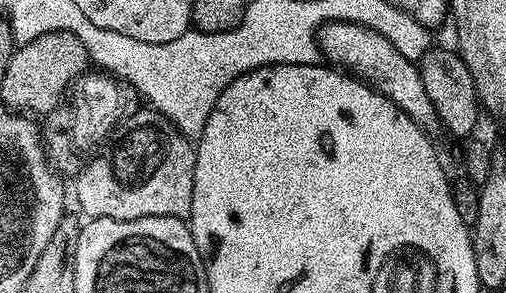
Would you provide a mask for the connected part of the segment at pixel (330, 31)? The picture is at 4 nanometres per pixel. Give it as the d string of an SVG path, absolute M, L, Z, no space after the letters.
M331 22L319 28L316 38L319 52L327 62L354 74L363 82L369 82L427 134L434 135L441 130L439 115L424 90L423 78L419 75L417 64L404 57L382 34L358 23Z

